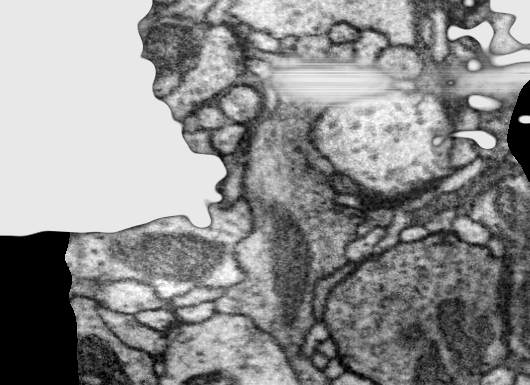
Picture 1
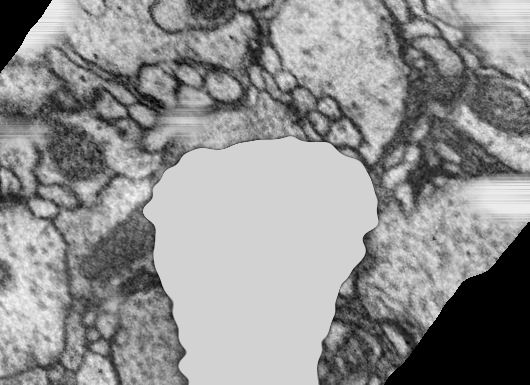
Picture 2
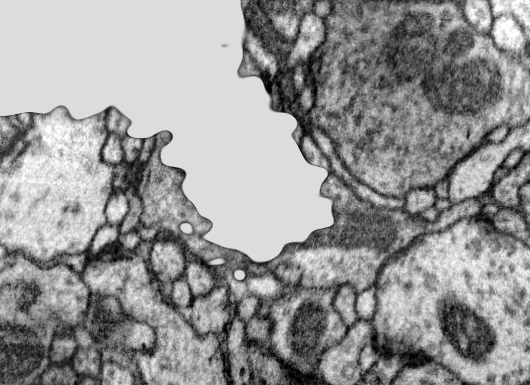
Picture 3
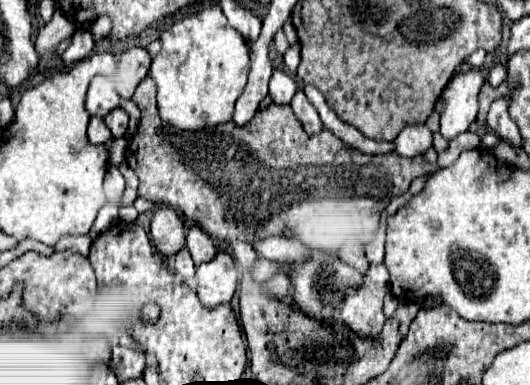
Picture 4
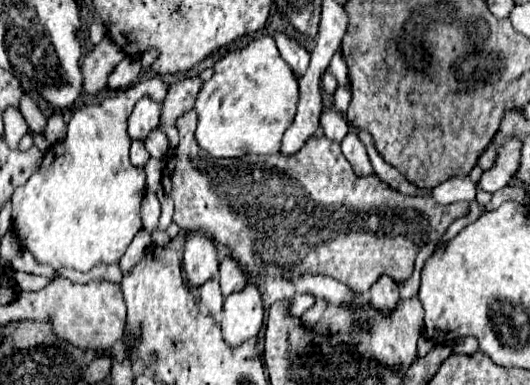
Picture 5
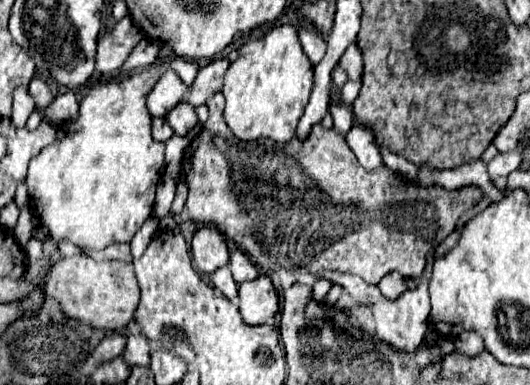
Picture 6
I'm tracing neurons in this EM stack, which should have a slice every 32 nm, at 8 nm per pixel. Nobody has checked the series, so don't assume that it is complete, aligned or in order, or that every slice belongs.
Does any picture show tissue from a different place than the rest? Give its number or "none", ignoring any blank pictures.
none

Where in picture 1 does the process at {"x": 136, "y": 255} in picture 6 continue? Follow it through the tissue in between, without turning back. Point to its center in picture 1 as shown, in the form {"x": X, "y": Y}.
{"x": 261, "y": 42}

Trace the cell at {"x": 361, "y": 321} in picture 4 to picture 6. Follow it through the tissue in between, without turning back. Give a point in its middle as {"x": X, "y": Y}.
{"x": 402, "y": 322}

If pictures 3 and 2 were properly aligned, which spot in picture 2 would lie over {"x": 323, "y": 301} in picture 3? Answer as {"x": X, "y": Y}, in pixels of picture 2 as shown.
{"x": 86, "y": 181}

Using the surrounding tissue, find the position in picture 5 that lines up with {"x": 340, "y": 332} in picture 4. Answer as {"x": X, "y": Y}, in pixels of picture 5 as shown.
{"x": 369, "y": 372}

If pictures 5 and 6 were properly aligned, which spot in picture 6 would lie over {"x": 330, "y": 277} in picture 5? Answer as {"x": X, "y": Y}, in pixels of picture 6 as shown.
{"x": 344, "y": 270}

